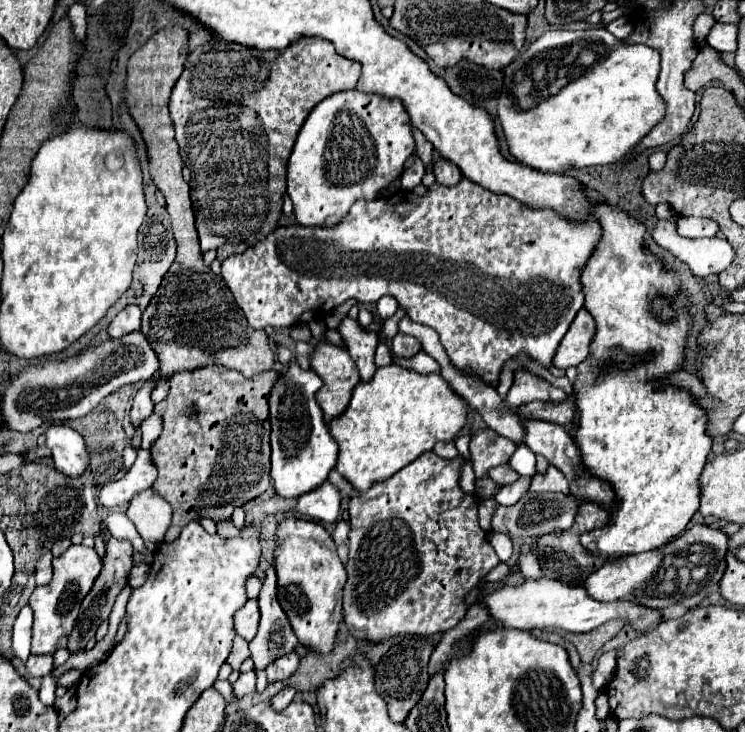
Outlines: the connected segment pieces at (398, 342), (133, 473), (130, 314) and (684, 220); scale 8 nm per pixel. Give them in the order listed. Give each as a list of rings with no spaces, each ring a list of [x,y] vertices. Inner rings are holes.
[[[398,333],[394,339],[392,339],[392,349],[396,353],[396,357],[402,357],[402,359],[412,359],[418,351],[422,351],[420,343],[410,337],[410,335],[404,335],[404,333]]]
[[[140,449],[132,469],[120,481],[106,483],[100,489],[100,503],[106,507],[128,505],[134,499],[134,495],[150,489],[154,485],[154,479],[156,479],[156,467],[150,459],[150,451]]]
[[[128,305],[114,317],[114,321],[108,327],[108,333],[114,339],[120,339],[128,333],[134,333],[140,329],[140,317],[142,317],[142,309],[138,305]]]
[[[680,217],[678,219],[678,235],[688,239],[700,239],[700,237],[716,237],[720,233],[720,227],[714,219],[708,217]]]

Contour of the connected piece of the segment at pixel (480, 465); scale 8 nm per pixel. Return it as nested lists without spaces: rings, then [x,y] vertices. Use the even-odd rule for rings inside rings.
[[[490,427],[480,429],[470,439],[470,459],[478,479],[488,477],[488,471],[496,465],[508,463],[512,453],[516,451],[516,443],[498,435]]]

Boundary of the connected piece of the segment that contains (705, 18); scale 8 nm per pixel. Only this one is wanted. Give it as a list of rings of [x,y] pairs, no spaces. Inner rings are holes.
[[[700,13],[696,19],[694,19],[694,37],[696,39],[706,39],[710,27],[714,25],[714,17],[712,15],[706,15],[706,13]]]

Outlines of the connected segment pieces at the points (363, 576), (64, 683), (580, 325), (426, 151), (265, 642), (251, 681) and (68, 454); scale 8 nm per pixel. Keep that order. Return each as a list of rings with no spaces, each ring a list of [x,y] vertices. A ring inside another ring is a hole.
[[[422,453],[418,459],[414,459],[412,463],[408,463],[406,467],[402,467],[398,473],[394,473],[394,477],[390,477],[388,481],[376,483],[374,487],[370,487],[370,491],[366,493],[354,493],[350,503],[348,503],[348,513],[350,513],[350,551],[348,551],[348,563],[346,563],[346,573],[348,573],[348,581],[344,587],[344,623],[348,625],[348,631],[352,633],[354,639],[362,641],[370,641],[370,643],[384,643],[396,635],[420,635],[420,637],[430,637],[436,633],[446,633],[450,629],[454,629],[466,615],[466,597],[468,593],[478,587],[478,583],[500,563],[494,547],[488,541],[486,531],[480,529],[478,525],[478,503],[476,503],[476,495],[470,495],[466,491],[462,491],[460,487],[460,473],[464,467],[466,459],[464,457],[456,457],[452,461],[444,461],[434,453]]]
[[[72,669],[72,671],[64,673],[64,675],[58,679],[58,685],[60,685],[60,687],[66,687],[66,689],[72,689],[72,687],[78,685],[78,679],[80,679],[80,677],[82,677],[82,673],[76,671],[76,669]]]
[[[580,309],[576,319],[570,325],[570,331],[558,345],[558,355],[554,359],[554,367],[568,369],[582,363],[588,355],[588,343],[594,335],[594,319],[586,309]]]
[[[412,129],[412,135],[414,135],[414,141],[416,141],[416,155],[422,159],[424,165],[430,165],[432,163],[432,145],[430,145],[430,141],[418,129]]]
[[[272,563],[266,571],[264,585],[258,595],[260,629],[256,637],[250,641],[250,655],[254,659],[256,669],[266,669],[268,663],[286,653],[292,653],[298,645],[296,635],[288,623],[288,617],[278,603],[276,585],[278,577],[274,573],[274,563]]]
[[[252,669],[252,671],[248,671],[248,673],[240,673],[240,679],[238,679],[232,687],[234,687],[234,693],[236,693],[238,699],[244,697],[246,693],[256,691],[256,671]]]
[[[48,425],[46,431],[46,447],[52,451],[54,467],[66,475],[82,475],[88,465],[86,443],[80,433],[66,425]]]

